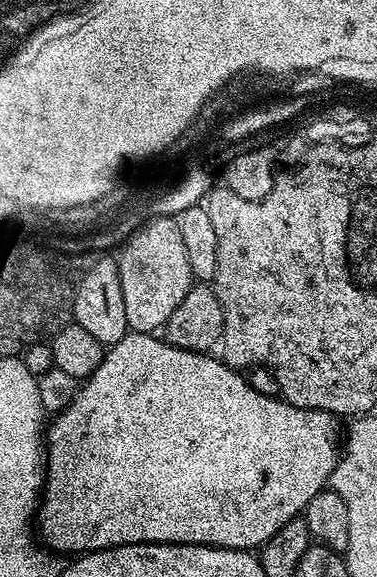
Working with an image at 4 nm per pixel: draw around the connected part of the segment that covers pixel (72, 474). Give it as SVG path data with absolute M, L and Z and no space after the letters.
M128 333L123 336L118 343L110 346L104 352L103 362L97 367L97 371L91 374L82 382L81 388L75 394L72 402L64 410L54 414L52 423L45 433L45 488L41 494L41 504L37 510L37 533L43 536L42 544L48 550L56 554L63 555L63 552L71 553L70 555L82 555L85 553L96 553L99 549L112 549L122 545L212 545L215 549L241 549L244 551L255 551L266 545L269 538L277 535L285 523L289 523L293 518L300 516L307 504L313 499L313 495L322 493L325 486L330 482L331 472L335 470L341 456L341 429L336 414L326 413L320 409L302 409L296 405L290 405L286 399L280 399L278 396L270 397L267 393L258 393L249 382L246 381L244 374L240 370L232 369L226 360L215 357L209 357L206 352L192 352L186 347L172 345L167 339L158 341L158 336L149 333Z

